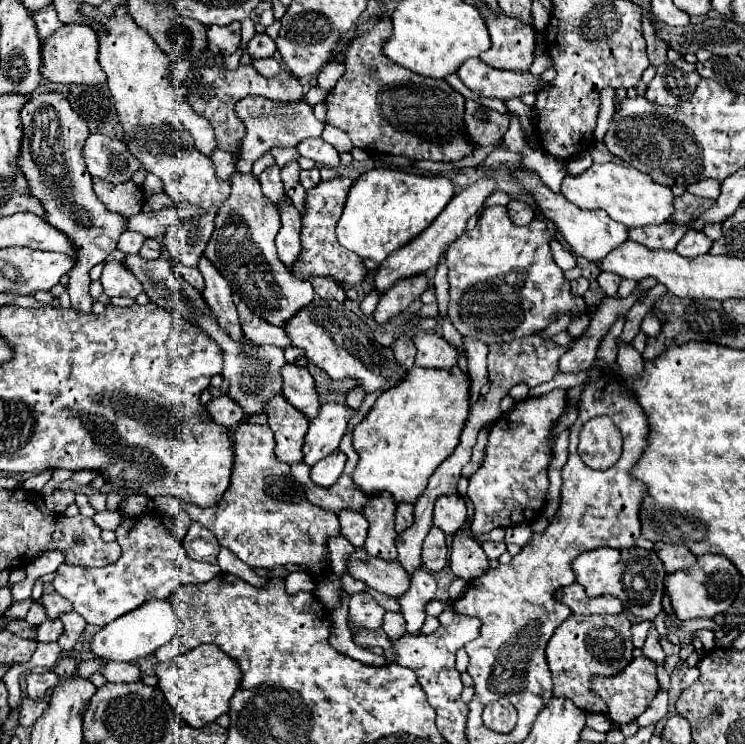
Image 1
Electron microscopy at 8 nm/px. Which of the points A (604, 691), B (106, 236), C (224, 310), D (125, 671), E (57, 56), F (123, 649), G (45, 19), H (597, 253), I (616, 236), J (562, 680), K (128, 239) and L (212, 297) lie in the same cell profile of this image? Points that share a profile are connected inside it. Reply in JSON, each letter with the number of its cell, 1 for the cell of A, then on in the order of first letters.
{"A":1,"B":2,"C":3,"D":4,"E":5,"F":6,"G":7,"H":8,"I":8,"J":9,"K":10,"L":3}

